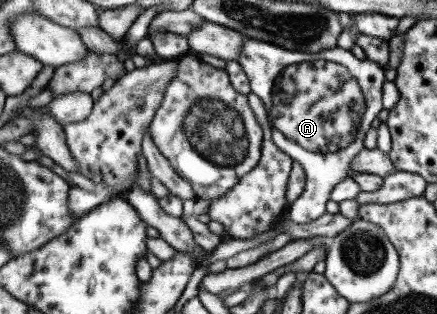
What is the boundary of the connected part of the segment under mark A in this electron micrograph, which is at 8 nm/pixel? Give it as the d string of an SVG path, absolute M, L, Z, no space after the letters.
M245 37L236 62L247 76L250 92L268 106L273 127L270 133L272 143L296 162L304 174L305 185L302 193L287 205L287 216L291 222L299 224L321 217L326 213L325 204L330 199L333 186L348 177L351 159L358 151L364 149L362 142L366 132L371 128L371 121L383 109L381 106L381 85L385 81L383 67L369 60L357 59L350 50L343 50L337 46L317 53L303 53Z

